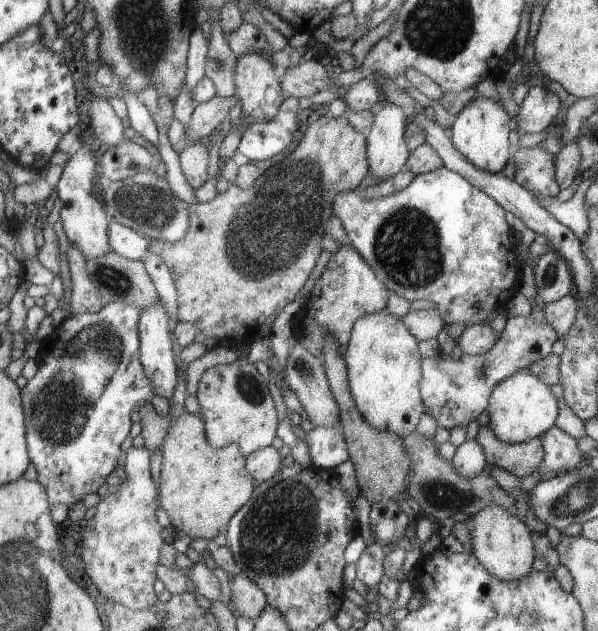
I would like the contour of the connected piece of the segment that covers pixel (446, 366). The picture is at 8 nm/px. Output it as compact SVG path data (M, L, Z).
M533 315L518 316L507 320L494 348L484 354L462 354L457 360L450 353L443 353L436 358L424 356L420 394L426 412L437 421L438 428L466 428L487 410L491 393L497 384L520 370L532 372L536 362L550 356L552 346L558 339L558 334L548 322L536 320Z

